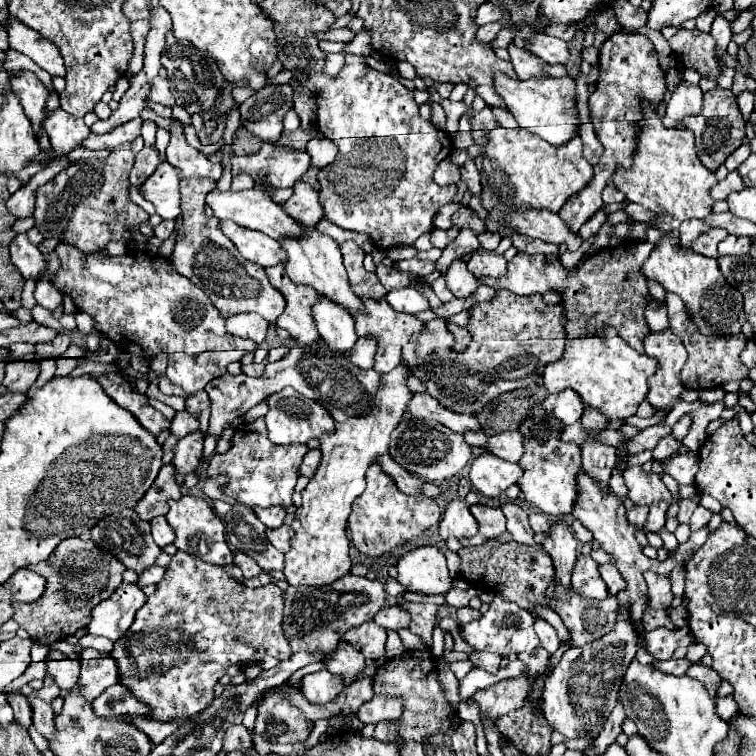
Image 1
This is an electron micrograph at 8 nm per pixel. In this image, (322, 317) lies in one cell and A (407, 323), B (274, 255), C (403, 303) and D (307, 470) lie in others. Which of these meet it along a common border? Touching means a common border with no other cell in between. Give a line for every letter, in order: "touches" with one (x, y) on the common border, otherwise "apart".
A: touches (355, 326)
B: apart
C: apart
D: apart

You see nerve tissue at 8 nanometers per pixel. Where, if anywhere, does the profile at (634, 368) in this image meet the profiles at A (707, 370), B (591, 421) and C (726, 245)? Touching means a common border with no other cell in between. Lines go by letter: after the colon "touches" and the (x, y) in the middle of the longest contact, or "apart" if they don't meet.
A: apart
B: touches (597, 412)
C: apart

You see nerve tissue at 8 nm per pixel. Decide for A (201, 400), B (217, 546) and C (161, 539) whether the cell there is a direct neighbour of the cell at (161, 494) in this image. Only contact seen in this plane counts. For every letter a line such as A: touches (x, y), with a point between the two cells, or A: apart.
A: apart
B: touches (172, 500)
C: touches (157, 515)

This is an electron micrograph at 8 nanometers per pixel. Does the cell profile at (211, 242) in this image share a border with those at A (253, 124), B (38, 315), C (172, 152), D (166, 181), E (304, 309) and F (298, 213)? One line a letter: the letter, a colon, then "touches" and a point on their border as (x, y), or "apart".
A: apart
B: apart
C: touches (199, 178)
D: touches (180, 196)
E: touches (279, 291)
F: apart

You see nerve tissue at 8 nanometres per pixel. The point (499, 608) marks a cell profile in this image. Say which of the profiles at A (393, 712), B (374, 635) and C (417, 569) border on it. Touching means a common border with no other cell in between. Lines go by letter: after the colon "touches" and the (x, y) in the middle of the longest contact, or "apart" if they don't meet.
A: apart
B: apart
C: apart

